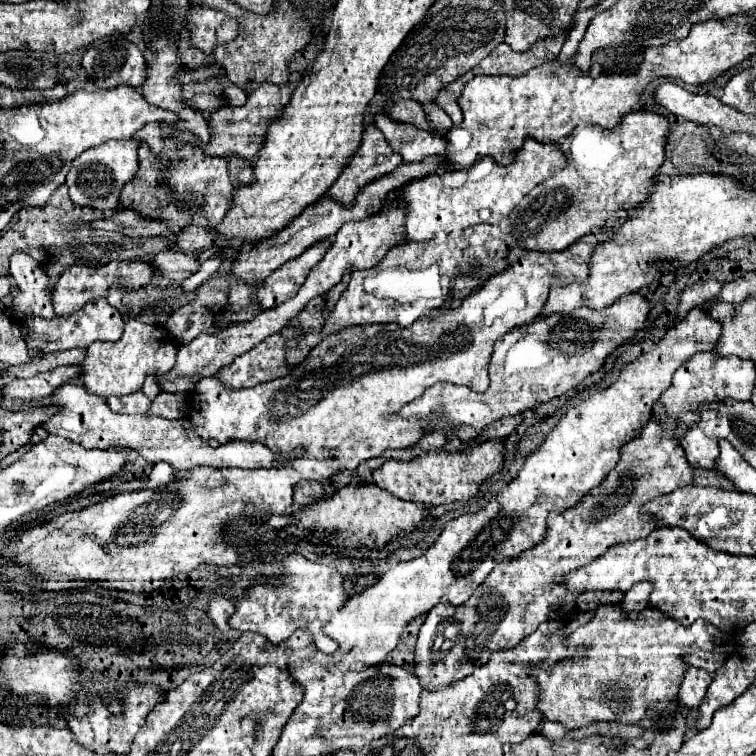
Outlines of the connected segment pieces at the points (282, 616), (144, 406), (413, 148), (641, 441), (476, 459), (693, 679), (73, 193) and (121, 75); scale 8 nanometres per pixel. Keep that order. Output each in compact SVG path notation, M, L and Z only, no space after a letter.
M298 552L288 554L282 564L284 564L284 574L282 576L270 576L270 578L280 578L282 580L280 586L260 582L256 586L244 590L242 598L232 598L236 612L228 618L228 624L240 632L264 634L272 644L280 644L282 640L292 636L298 628L308 630L314 636L318 650L322 650L324 654L334 654L336 642L332 642L322 632L322 628L328 624L330 608L342 608L344 602L350 598L344 590L344 584L342 584L344 576L338 574L330 566L306 560Z
M132 392L126 396L112 396L106 400L112 412L124 412L124 414L144 414L150 408L148 396L143 392Z
M376 114L374 122L384 132L394 152L404 156L404 162L420 162L428 156L444 152L446 146L444 136L426 134L424 130L416 130L414 126L398 124L390 120L386 114Z
M698 352L692 358L688 358L674 372L670 388L660 396L664 408L668 410L666 412L668 420L664 424L656 424L650 418L650 422L642 430L642 434L638 438L634 438L632 442L628 442L626 446L622 446L620 462L616 464L612 474L608 474L608 478L596 490L590 492L592 496L590 494L584 496L582 502L578 502L570 510L564 510L560 514L548 514L546 538L540 544L536 544L534 548L522 552L520 556L516 556L508 562L498 562L494 566L492 574L488 574L488 578L482 582L482 586L476 588L474 594L464 604L460 604L460 606L440 604L428 612L428 616L420 628L420 634L418 634L416 656L414 656L416 676L422 684L422 688L436 690L440 686L448 686L450 682L462 680L464 676L472 674L474 666L484 664L490 658L490 652L514 648L522 638L532 634L542 622L550 620L554 616L554 612L572 612L578 592L566 590L564 576L580 566L590 564L594 558L604 554L612 544L646 538L656 526L648 520L640 520L640 508L648 500L652 500L660 494L668 494L668 492L692 482L692 468L686 462L684 450L678 444L680 436L692 426L692 422L696 422L696 416L694 416L696 412L692 412L692 410L696 410L700 404L724 400L726 396L730 396L734 400L750 400L752 388L754 388L754 364L750 360L742 360L738 356L718 356L712 352Z
M488 440L462 452L424 452L408 462L390 460L374 472L374 482L396 498L422 502L426 506L470 500L478 492L480 484L502 468L502 450L502 440Z
M688 666L688 670L684 672L684 678L680 682L680 690L678 690L678 700L688 708L688 710L698 710L706 690L712 682L712 674L708 670L696 668L696 666Z
M108 140L74 158L72 168L66 176L66 184L70 188L70 200L78 206L90 206L102 212L116 210L124 184L130 182L138 170L136 150L138 150L136 140Z
M106 40L88 48L82 66L88 78L102 88L120 84L138 88L144 84L148 74L146 58L138 46L128 40Z

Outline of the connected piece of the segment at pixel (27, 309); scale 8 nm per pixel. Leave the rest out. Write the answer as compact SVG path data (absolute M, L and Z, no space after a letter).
M18 250L10 256L10 274L20 288L20 294L14 300L14 310L24 312L28 316L52 318L54 308L48 286L50 276L42 270L42 266L36 266L36 260L30 254Z

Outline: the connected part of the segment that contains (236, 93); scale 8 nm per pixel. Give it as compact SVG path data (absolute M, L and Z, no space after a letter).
M230 84L226 90L224 90L224 96L226 100L232 104L232 106L242 106L248 98L248 94L244 90L240 90L236 84Z

